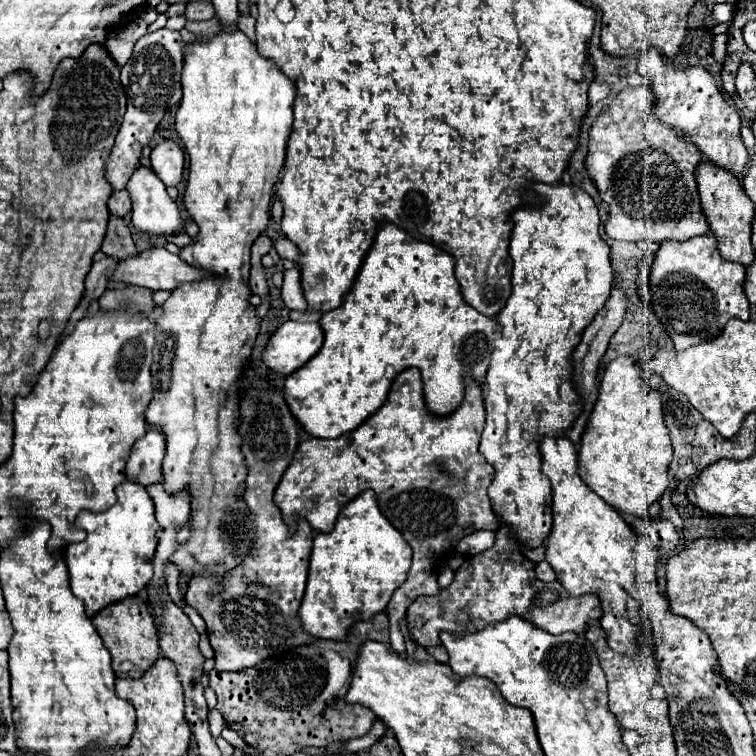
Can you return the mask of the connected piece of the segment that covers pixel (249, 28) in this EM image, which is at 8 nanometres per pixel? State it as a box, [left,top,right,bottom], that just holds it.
[239,14,255,42]

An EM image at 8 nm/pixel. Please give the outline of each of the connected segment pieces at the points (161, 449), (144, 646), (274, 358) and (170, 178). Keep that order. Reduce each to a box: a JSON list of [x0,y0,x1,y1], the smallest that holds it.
[[127,428,165,488],[91,596,159,678],[263,322,323,374],[151,140,185,186]]

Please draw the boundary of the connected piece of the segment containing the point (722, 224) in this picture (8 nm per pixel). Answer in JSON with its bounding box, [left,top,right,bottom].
[695,160,755,266]

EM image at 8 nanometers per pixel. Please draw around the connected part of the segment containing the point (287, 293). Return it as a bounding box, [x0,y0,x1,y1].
[281,268,305,310]

